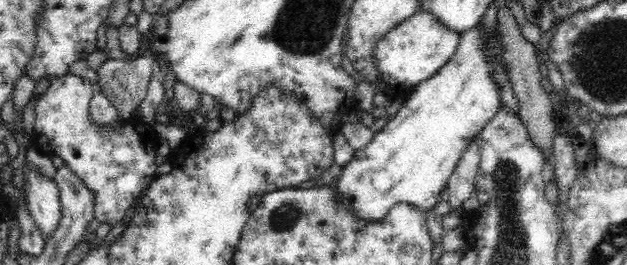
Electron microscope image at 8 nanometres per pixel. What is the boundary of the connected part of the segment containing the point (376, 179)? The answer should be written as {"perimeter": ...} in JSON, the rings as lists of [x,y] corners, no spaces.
{"perimeter":[[[477,23],[476,26],[470,28],[465,33],[460,33],[460,43],[458,44],[457,50],[453,55],[453,58],[447,62],[446,66],[443,66],[437,74],[432,78],[421,82],[414,91],[410,92],[409,102],[405,101],[405,106],[401,110],[396,112],[396,115],[390,120],[384,120],[383,123],[377,126],[377,133],[373,136],[371,144],[367,145],[361,150],[355,151],[355,156],[349,164],[345,165],[339,180],[335,182],[341,198],[343,198],[343,205],[351,205],[356,216],[361,220],[381,220],[384,218],[389,210],[393,207],[393,204],[398,204],[399,202],[405,202],[413,205],[415,209],[418,209],[420,213],[427,213],[427,211],[432,210],[437,203],[439,203],[446,194],[446,186],[449,180],[449,177],[452,175],[452,171],[455,170],[457,163],[459,162],[460,155],[463,154],[463,151],[479,136],[480,132],[483,131],[483,128],[487,126],[487,122],[492,120],[492,115],[494,115],[501,108],[501,89],[497,85],[497,74],[499,72],[504,72],[508,74],[509,78],[509,67],[505,63],[505,56],[500,45],[500,36],[498,36],[498,30],[496,30],[496,24],[493,28],[486,30],[482,24]]]}

